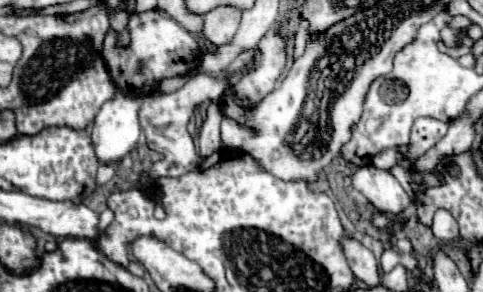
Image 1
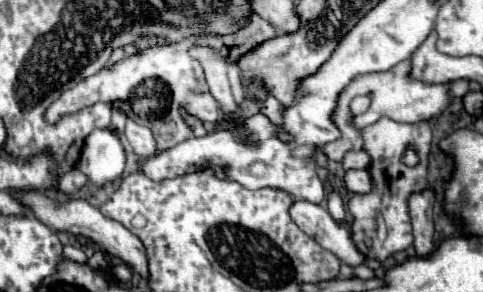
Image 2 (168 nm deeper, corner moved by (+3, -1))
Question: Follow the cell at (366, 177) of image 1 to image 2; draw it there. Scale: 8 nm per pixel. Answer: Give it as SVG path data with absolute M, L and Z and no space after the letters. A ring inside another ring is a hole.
M351 169L345 173L345 187L351 193L365 193L371 187L369 173L365 169Z

